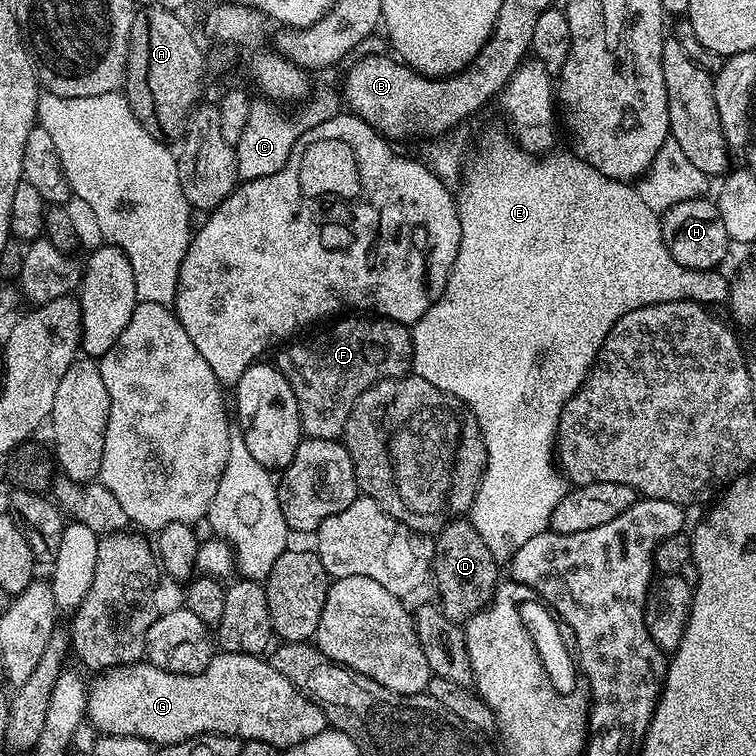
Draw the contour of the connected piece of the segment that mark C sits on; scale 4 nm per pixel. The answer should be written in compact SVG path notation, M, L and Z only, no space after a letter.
M332 88L317 89L316 95L318 98L311 97L302 107L302 119L300 118L288 118L285 119L280 113L276 112L277 108L273 103L266 100L253 101L250 105L248 122L237 141L234 145L236 150L236 172L237 177L241 181L257 180L260 177L268 177L270 174L277 173L278 170L285 165L285 162L289 160L289 156L292 153L293 146L296 145L297 138L299 138L306 129L312 129L316 125L321 125L322 122L329 121L330 118L341 115L342 112L342 98L341 95Z

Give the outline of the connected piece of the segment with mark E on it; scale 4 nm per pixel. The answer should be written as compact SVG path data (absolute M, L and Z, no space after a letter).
M507 135L496 136L489 144L480 148L476 158L469 161L462 174L462 183L459 185L458 207L460 210L460 245L458 258L454 258L454 266L450 270L450 278L446 282L446 290L422 314L422 318L411 325L412 334L412 372L421 376L430 386L442 390L446 395L458 398L462 404L473 412L481 428L484 438L488 461L485 463L484 476L478 486L478 494L472 503L470 519L474 530L486 542L486 550L490 550L497 562L511 561L512 555L522 550L525 542L530 542L538 534L549 531L552 523L554 508L562 502L566 491L566 480L562 475L557 461L554 459L556 447L556 431L562 410L566 402L584 384L588 372L600 353L602 342L606 334L630 310L645 308L651 304L662 302L678 302L679 300L692 300L696 304L713 306L712 304L729 303L729 277L723 276L723 271L696 272L692 268L674 262L670 250L664 241L660 229L661 217L646 202L642 202L639 191L631 183L614 178L606 178L594 166L584 160L579 160L571 151L553 151L551 154L536 155L525 152L515 139Z

